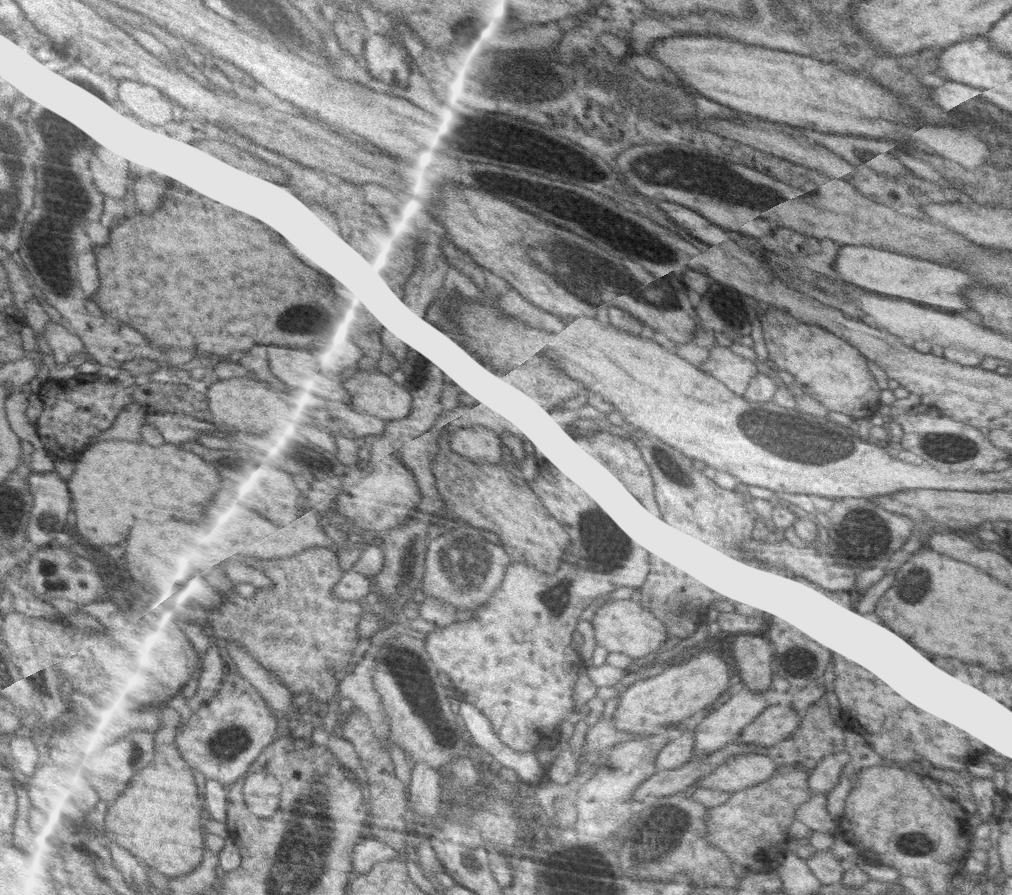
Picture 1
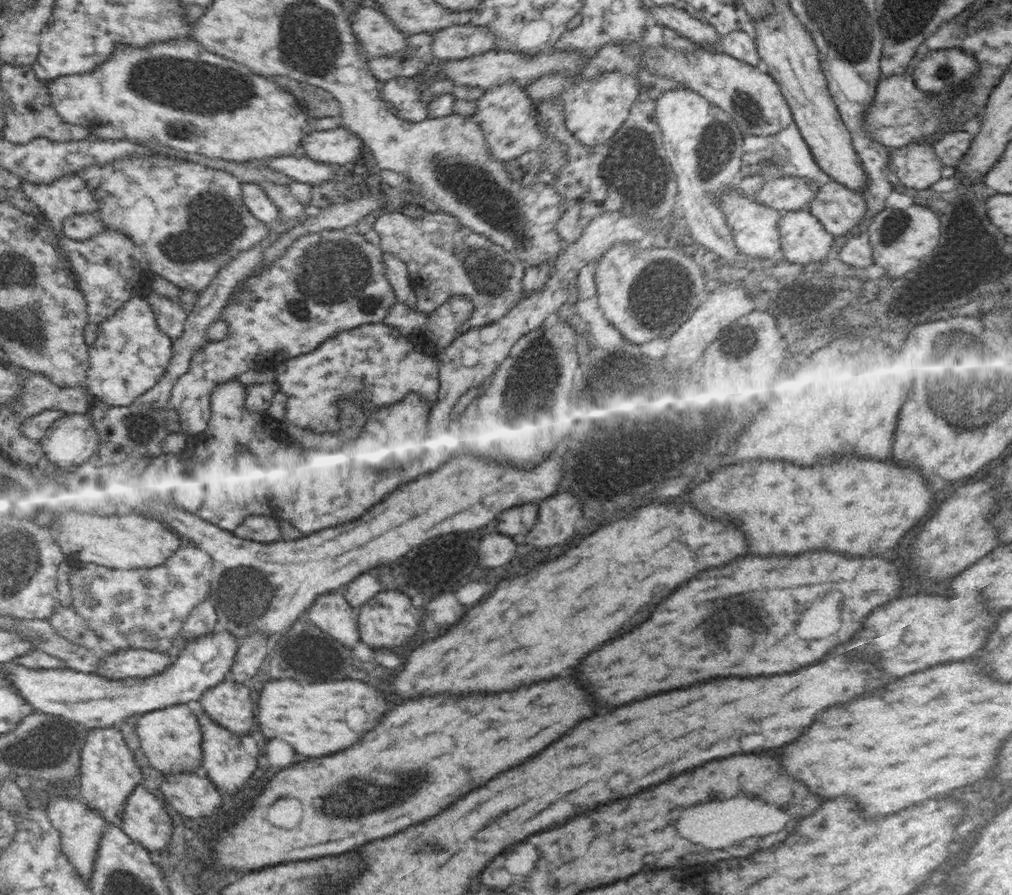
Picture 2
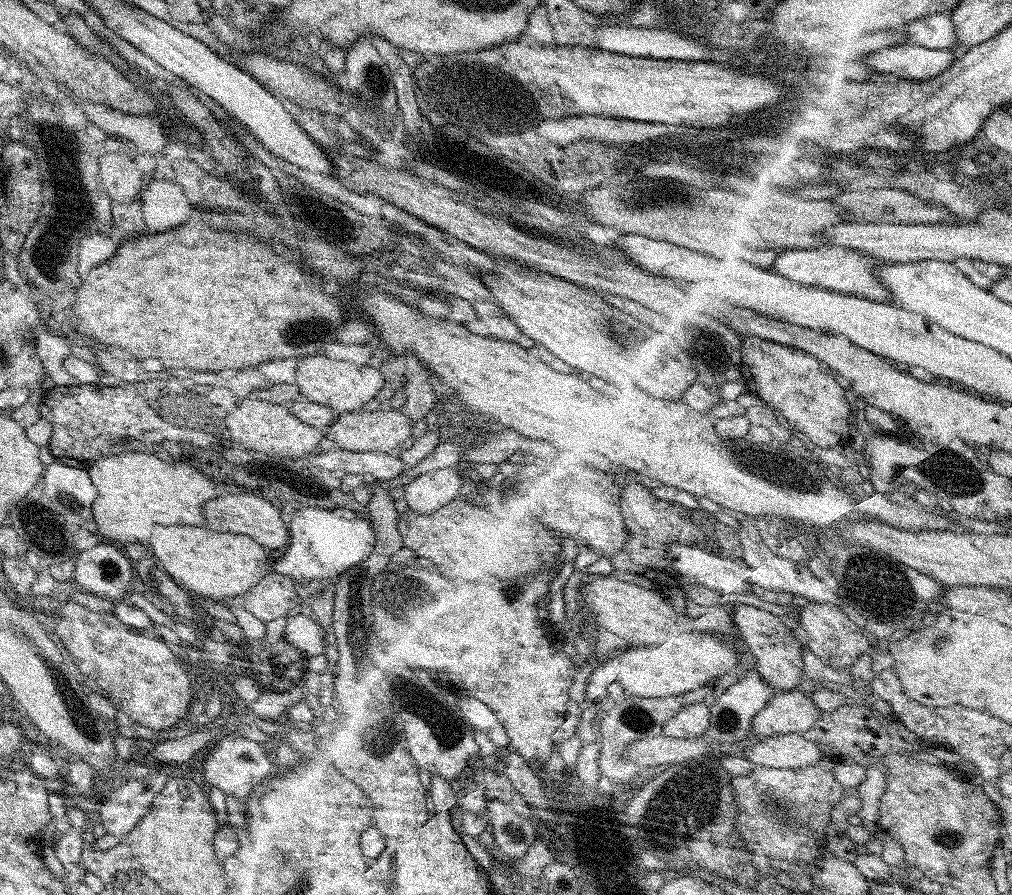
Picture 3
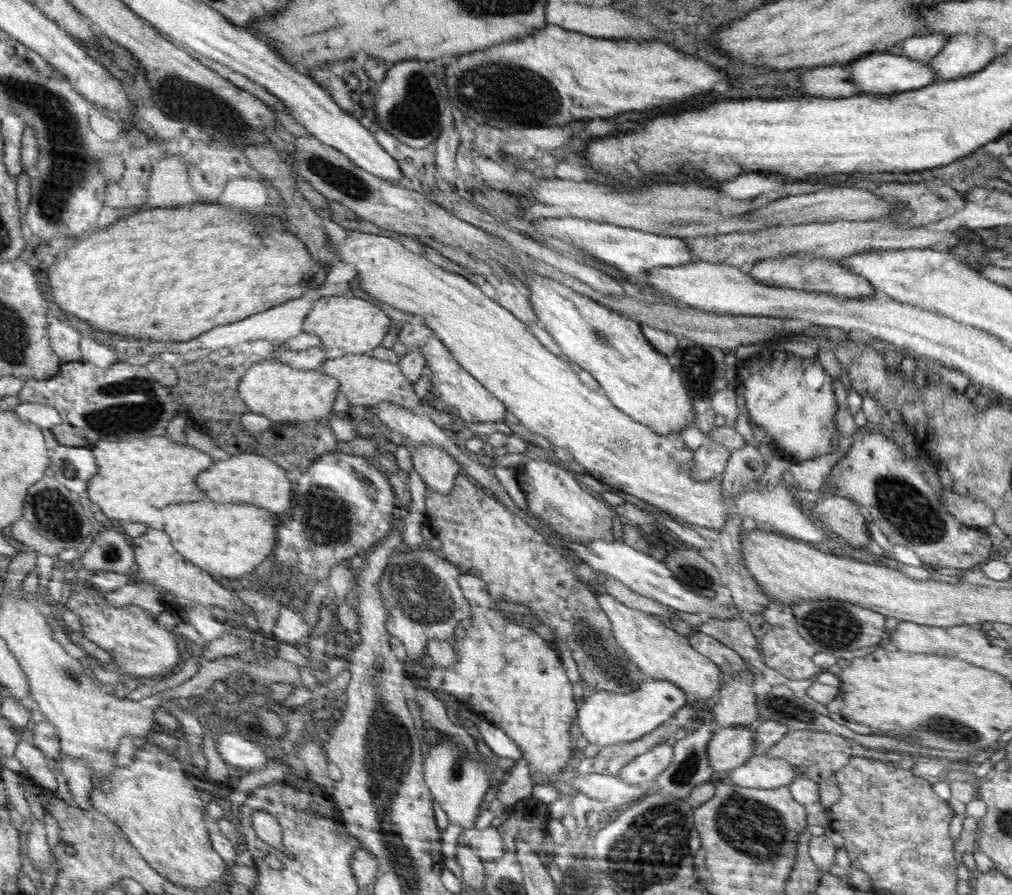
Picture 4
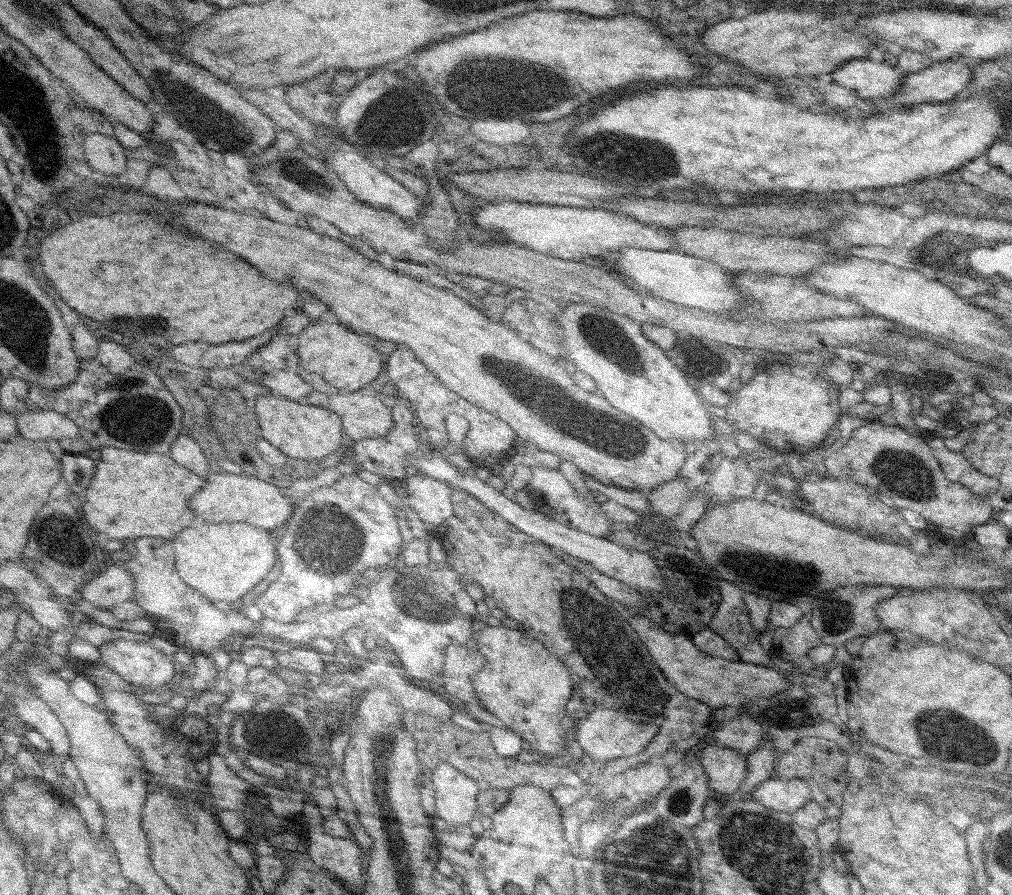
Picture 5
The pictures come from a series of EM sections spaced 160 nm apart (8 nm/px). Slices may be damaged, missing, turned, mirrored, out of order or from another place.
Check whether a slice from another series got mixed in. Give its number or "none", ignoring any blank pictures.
2

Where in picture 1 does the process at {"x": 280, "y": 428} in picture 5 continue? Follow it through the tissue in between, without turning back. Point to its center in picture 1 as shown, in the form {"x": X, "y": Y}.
{"x": 245, "y": 405}

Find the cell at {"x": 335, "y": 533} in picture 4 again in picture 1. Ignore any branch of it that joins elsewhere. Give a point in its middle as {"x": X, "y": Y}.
{"x": 379, "y": 494}

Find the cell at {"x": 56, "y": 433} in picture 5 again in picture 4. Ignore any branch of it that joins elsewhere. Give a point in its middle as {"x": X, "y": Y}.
{"x": 44, "y": 416}

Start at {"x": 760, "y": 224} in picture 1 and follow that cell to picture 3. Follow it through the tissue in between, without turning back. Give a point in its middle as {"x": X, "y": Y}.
{"x": 667, "y": 260}

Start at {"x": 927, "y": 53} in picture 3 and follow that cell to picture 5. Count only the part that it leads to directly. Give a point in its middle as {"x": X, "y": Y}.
{"x": 873, "y": 78}

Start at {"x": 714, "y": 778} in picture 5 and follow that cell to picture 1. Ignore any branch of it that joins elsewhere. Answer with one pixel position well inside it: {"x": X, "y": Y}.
{"x": 774, "y": 726}

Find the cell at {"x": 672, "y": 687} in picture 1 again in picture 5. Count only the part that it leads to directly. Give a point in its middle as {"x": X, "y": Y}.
{"x": 605, "y": 735}

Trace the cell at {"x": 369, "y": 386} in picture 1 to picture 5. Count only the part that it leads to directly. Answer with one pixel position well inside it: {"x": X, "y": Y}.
{"x": 365, "y": 417}

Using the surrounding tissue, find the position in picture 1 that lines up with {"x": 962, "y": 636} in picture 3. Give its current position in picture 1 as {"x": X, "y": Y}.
{"x": 932, "y": 583}

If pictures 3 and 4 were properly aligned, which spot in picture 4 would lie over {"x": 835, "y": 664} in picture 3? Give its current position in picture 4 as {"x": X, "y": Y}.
{"x": 792, "y": 685}

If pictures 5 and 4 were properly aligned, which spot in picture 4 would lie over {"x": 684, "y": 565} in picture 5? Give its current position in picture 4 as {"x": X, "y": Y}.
{"x": 677, "y": 572}

